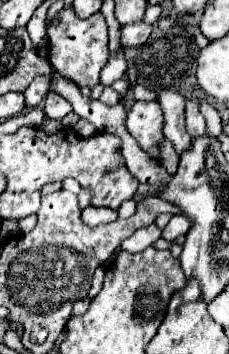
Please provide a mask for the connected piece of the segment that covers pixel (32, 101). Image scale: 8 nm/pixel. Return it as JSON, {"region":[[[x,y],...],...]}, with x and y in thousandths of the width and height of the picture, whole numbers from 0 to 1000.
{"region":[[[153,220],[153,226],[135,232],[135,243],[109,254],[109,299],[118,299],[118,305],[162,299],[162,294],[197,277],[205,260],[214,260],[214,226],[197,226],[197,220]]]}

